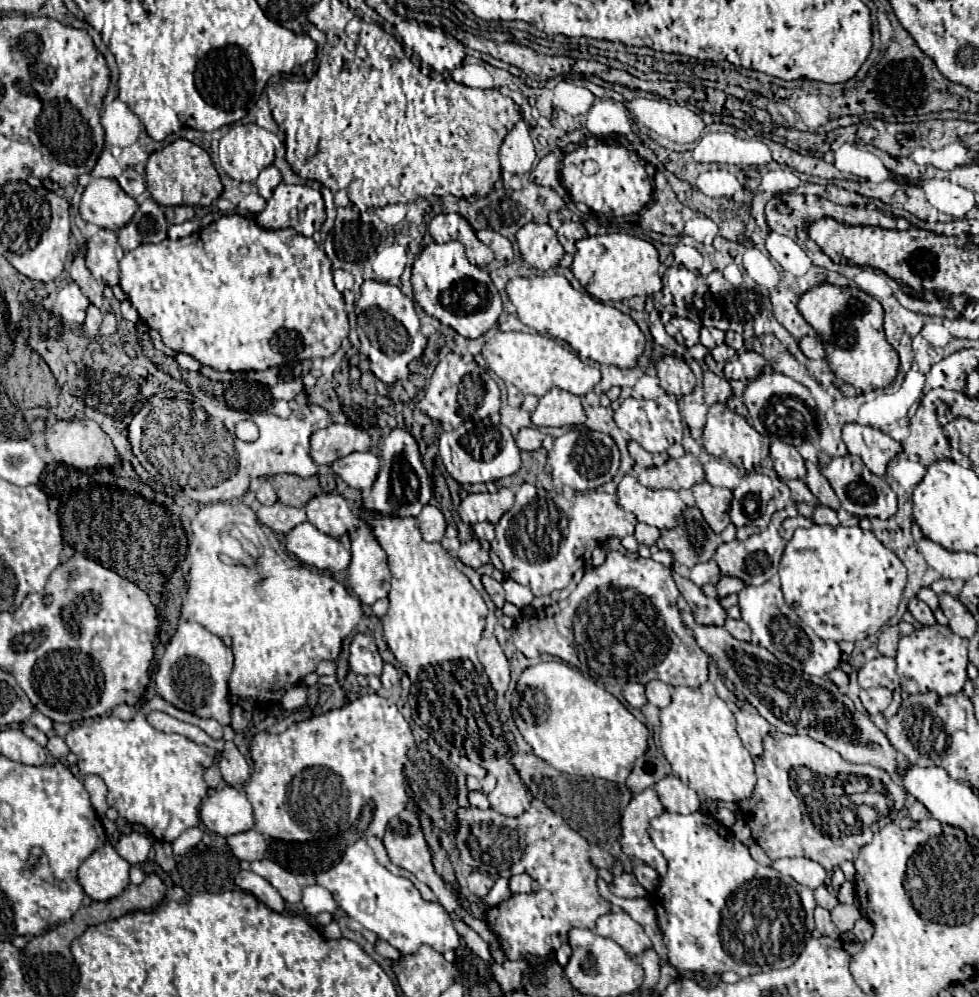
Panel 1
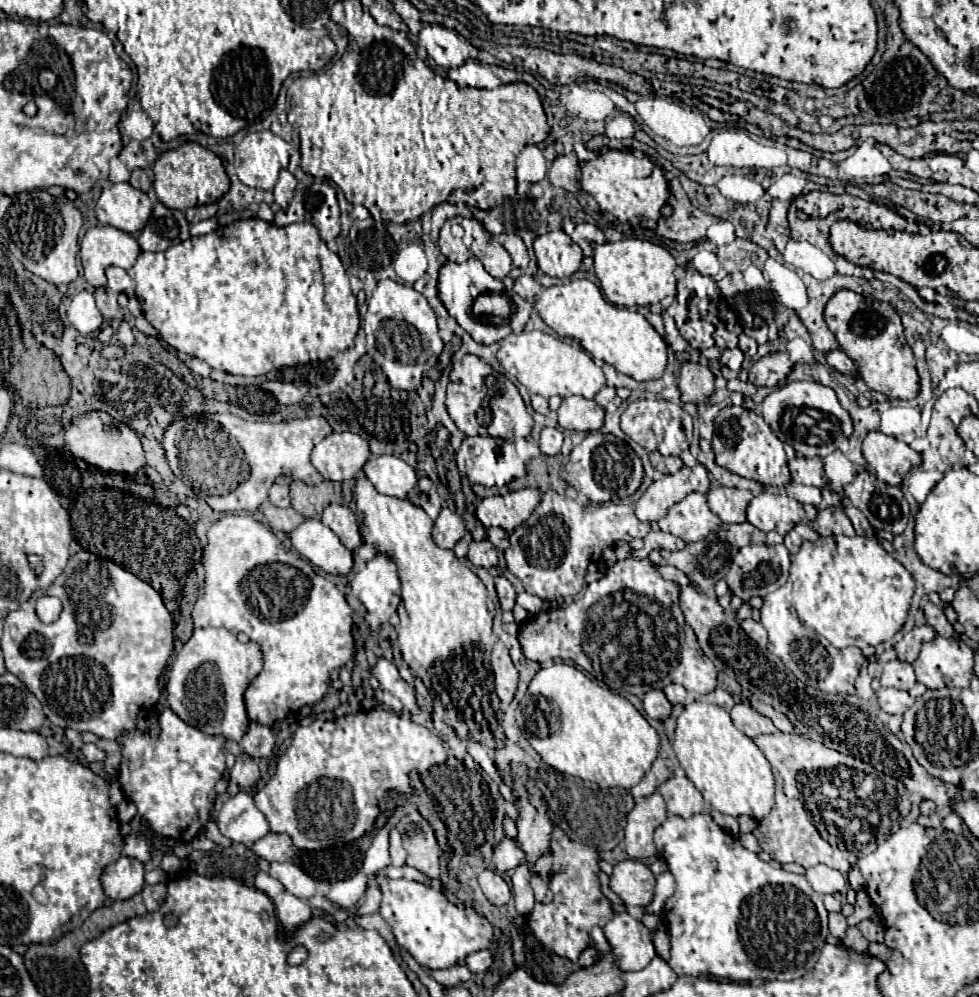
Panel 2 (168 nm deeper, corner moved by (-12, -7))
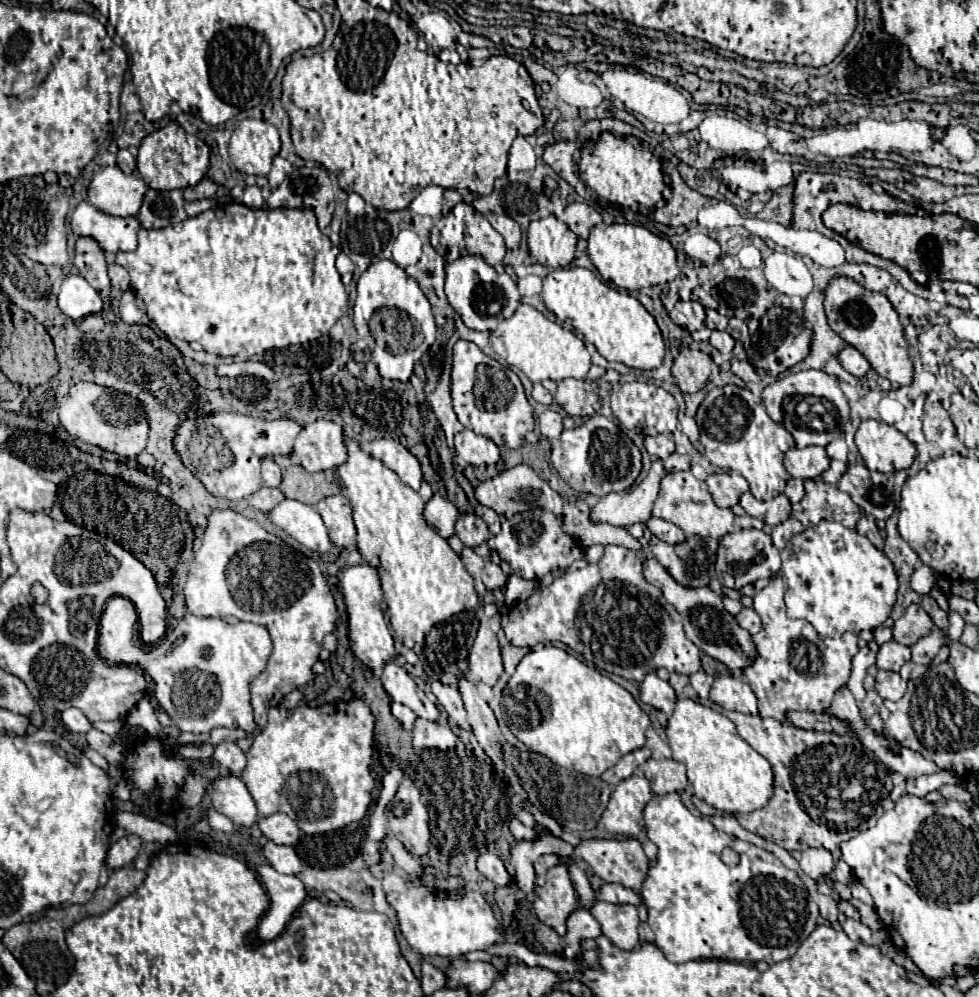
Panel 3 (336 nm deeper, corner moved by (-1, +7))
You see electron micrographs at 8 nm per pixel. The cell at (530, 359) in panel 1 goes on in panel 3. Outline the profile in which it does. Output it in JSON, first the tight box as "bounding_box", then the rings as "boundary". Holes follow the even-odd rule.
{"bounding_box":[491,303,591,383],"boundary":[[[521,303],[509,319],[499,323],[499,327],[491,333],[491,347],[511,367],[521,369],[533,383],[545,379],[563,381],[567,377],[585,379],[591,367],[591,355],[585,349],[585,343],[573,331],[549,321],[541,311],[527,303]]]}

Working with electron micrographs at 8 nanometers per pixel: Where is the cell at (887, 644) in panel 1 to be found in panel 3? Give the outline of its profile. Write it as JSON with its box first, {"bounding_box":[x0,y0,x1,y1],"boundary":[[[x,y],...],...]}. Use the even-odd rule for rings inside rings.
{"bounding_box":[893,605,933,645],"boundary":[[[909,605],[901,619],[895,621],[893,627],[893,639],[903,645],[913,645],[919,637],[929,635],[933,629],[931,617],[925,613],[921,605]]]}

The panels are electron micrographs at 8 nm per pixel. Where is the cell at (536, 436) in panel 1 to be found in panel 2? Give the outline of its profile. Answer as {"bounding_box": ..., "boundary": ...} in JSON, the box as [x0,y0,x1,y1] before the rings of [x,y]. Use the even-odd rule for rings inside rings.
{"bounding_box":[540,429,562,455],"boundary":[[[544,429],[540,435],[540,451],[544,455],[558,455],[562,447],[562,431],[560,429]]]}

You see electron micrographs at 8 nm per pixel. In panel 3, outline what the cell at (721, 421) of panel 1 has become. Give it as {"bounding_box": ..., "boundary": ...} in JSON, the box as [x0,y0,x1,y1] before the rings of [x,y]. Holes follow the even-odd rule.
{"bounding_box":[697,385,795,501],"boundary":[[[737,385],[713,387],[699,405],[697,425],[709,463],[743,475],[755,499],[767,501],[785,491],[791,475],[785,471],[783,459],[785,453],[795,446],[794,438],[783,425],[767,415],[761,397]]]}

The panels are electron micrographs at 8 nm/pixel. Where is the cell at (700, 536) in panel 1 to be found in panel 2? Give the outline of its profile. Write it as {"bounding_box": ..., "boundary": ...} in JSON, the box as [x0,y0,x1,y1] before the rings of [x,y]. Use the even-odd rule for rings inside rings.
{"bounding_box":[668,521,754,593],"boundary":[[[748,521],[742,523],[742,525],[726,525],[726,527],[720,527],[718,531],[710,533],[706,539],[696,541],[696,543],[686,543],[684,549],[674,551],[670,555],[670,559],[668,559],[668,563],[674,565],[674,567],[678,567],[680,571],[684,571],[694,587],[698,587],[704,593],[710,593],[714,589],[714,583],[720,581],[726,575],[728,565],[732,563],[732,559],[738,553],[738,549],[742,549],[744,545],[750,543],[752,531],[754,531],[754,527]]]}

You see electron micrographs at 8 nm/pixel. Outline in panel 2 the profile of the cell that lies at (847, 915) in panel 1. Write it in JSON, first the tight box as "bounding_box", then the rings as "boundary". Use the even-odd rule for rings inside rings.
{"bounding_box":[844,927,868,953],"boundary":[[[848,927],[848,935],[844,939],[844,945],[848,949],[858,951],[858,953],[866,953],[868,951],[868,941],[862,937],[862,933],[858,931],[858,927]]]}

